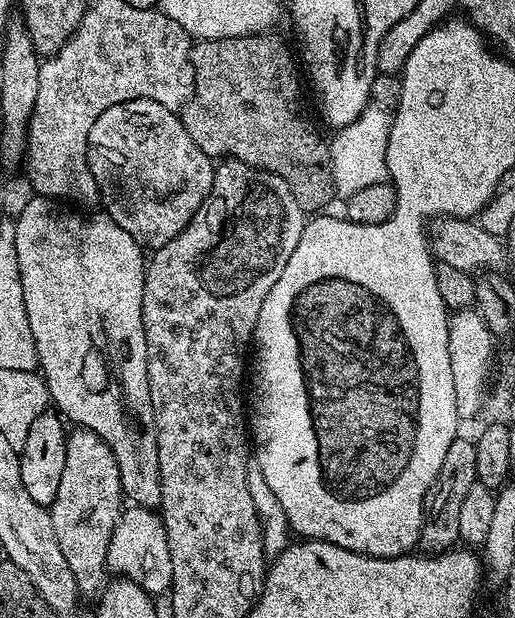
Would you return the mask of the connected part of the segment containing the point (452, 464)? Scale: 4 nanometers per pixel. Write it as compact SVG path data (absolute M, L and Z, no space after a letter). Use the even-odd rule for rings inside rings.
M456 438L445 454L445 462L441 462L441 470L437 470L437 478L433 486L425 494L423 503L423 525L417 545L423 554L449 552L460 543L461 534L461 505L469 490L476 484L477 450L475 440Z

